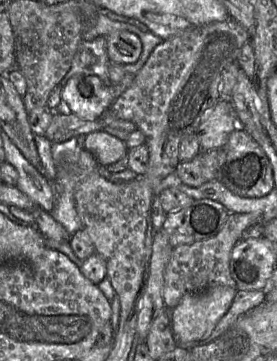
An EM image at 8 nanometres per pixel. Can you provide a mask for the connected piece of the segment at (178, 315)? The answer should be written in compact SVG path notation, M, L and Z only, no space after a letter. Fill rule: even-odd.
M217 286L203 294L187 294L171 310L171 328L178 345L206 342L229 310L238 289Z

